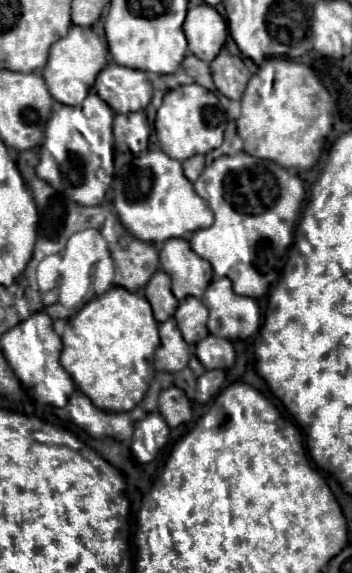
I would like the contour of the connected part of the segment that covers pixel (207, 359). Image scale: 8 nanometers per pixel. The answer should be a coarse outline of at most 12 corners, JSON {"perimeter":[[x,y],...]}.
{"perimeter":[[209,334],[197,344],[197,358],[207,370],[235,364],[229,340]]}

